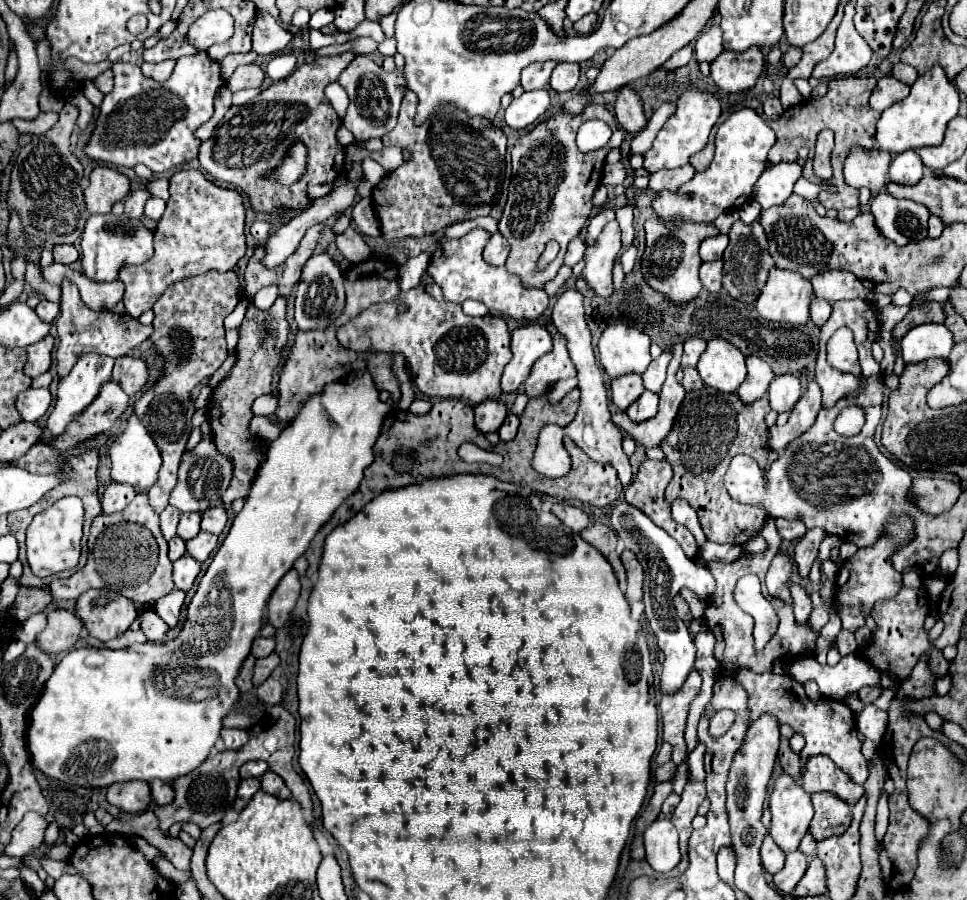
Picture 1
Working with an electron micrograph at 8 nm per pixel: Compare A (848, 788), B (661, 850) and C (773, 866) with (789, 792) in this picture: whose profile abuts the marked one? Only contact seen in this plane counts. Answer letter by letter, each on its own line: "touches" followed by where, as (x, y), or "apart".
A: touches (803, 788)
B: apart
C: touches (775, 843)

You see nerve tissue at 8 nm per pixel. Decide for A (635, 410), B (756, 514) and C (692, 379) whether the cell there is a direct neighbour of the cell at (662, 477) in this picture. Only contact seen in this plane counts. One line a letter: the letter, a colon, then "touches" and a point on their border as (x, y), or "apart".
A: apart
B: touches (669, 480)
C: apart

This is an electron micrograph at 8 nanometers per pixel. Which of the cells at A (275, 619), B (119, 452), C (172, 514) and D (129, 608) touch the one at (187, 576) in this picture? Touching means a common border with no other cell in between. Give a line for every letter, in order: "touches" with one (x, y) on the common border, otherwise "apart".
A: apart
B: apart
C: apart
D: apart

